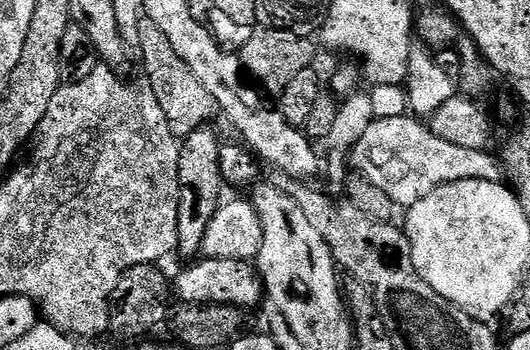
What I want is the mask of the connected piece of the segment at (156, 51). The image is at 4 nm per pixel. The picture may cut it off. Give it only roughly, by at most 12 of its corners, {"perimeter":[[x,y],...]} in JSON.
{"perimeter":[[138,21],[144,75],[170,133],[183,137],[218,115],[166,33]]}

